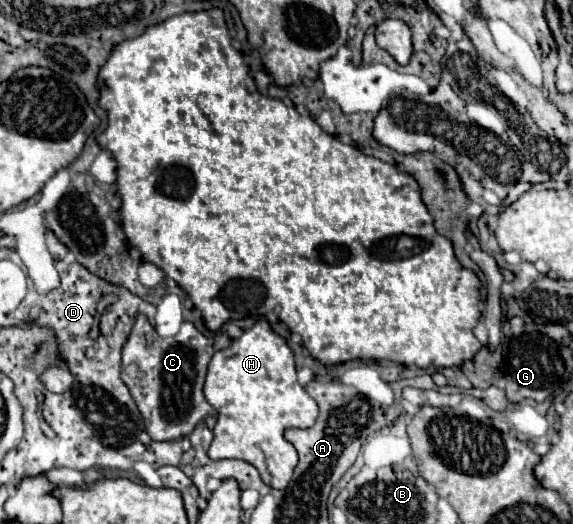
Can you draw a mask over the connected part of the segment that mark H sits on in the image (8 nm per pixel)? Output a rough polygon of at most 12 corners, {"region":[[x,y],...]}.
{"region":[[267,320],[213,354],[209,458],[287,488],[317,402]]}

